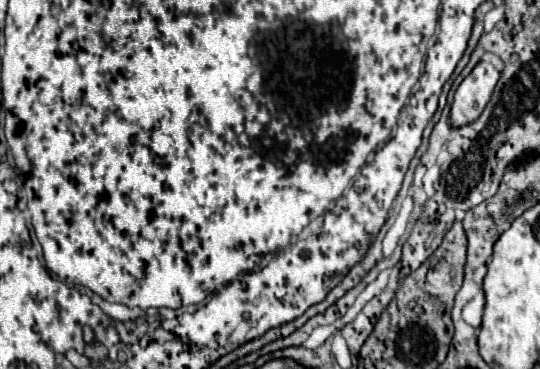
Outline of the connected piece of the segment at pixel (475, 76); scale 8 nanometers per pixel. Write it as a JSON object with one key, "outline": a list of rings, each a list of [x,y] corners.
{"outline":[[[479,62],[459,84],[451,106],[451,124],[455,128],[479,118],[479,114],[491,100],[491,92],[499,82],[499,76],[501,70],[497,70],[491,62]]]}

